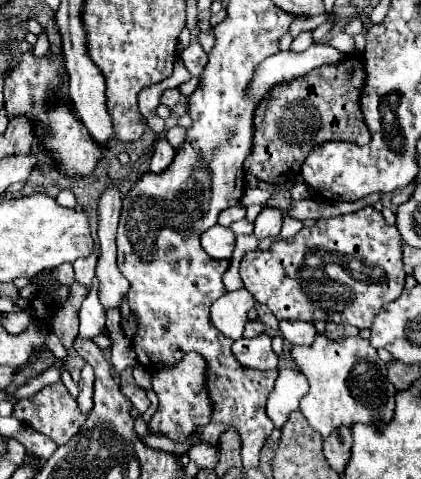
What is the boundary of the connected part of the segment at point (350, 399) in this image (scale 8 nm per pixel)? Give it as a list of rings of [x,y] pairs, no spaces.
[[[318,333],[312,345],[292,347],[290,357],[310,383],[310,391],[300,399],[300,411],[318,433],[326,435],[340,425],[352,427],[358,421],[372,423],[392,419],[396,389],[386,377],[386,363],[368,339],[342,337],[332,341]]]

